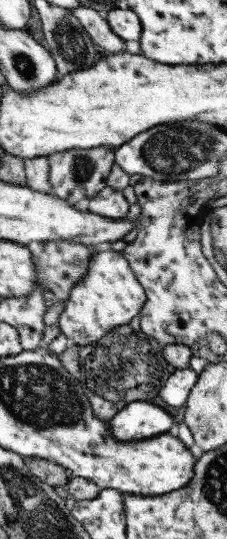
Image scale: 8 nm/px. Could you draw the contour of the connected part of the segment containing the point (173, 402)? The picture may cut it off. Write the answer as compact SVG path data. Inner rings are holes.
M189 367L175 369L175 372L167 377L159 390L158 396L160 400L166 406L175 407L175 409L183 407L197 376L198 374Z

